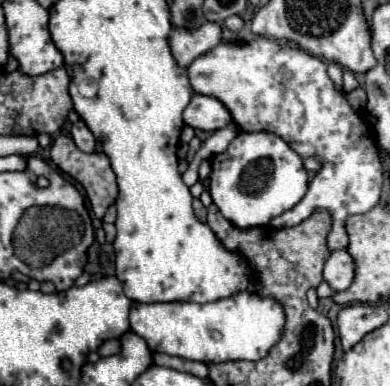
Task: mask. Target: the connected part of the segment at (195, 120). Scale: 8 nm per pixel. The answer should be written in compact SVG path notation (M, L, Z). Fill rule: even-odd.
M194 94L184 110L184 124L204 132L216 132L220 128L226 128L230 122L230 112L214 96Z

